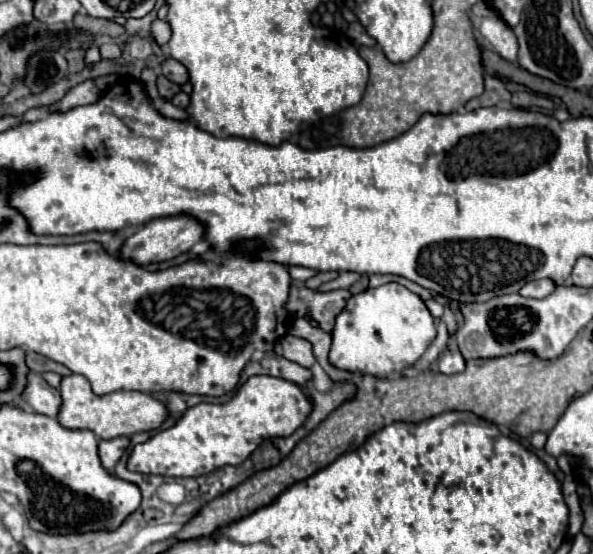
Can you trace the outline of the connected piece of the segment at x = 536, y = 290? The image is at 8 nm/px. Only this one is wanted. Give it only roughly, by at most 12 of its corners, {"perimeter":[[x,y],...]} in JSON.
{"perimeter":[[550,279],[526,283],[520,289],[524,297],[542,299],[554,291]]}

